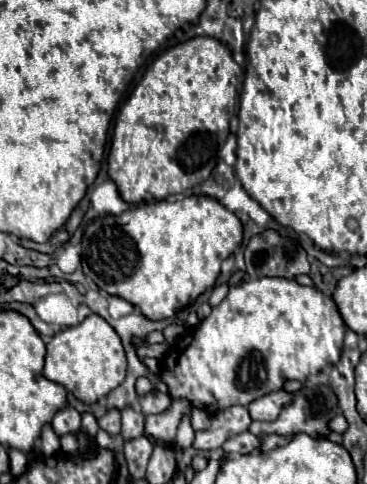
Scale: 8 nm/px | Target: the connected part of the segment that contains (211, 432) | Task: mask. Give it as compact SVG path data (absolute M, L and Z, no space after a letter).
M231 405L231 407L213 415L211 427L207 431L197 431L195 433L193 449L215 451L231 435L237 435L239 431L247 431L249 425L251 425L251 417L247 415L247 409L243 405Z

